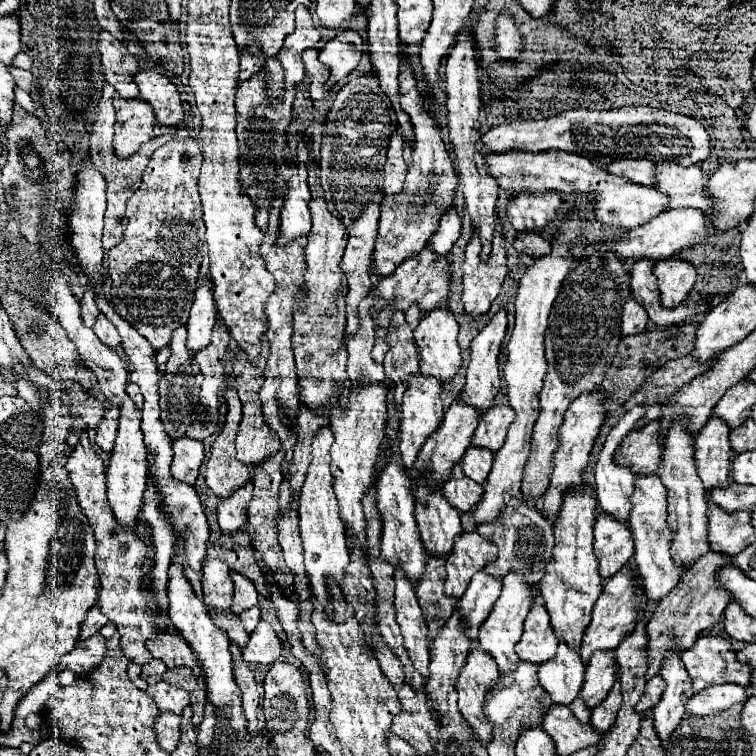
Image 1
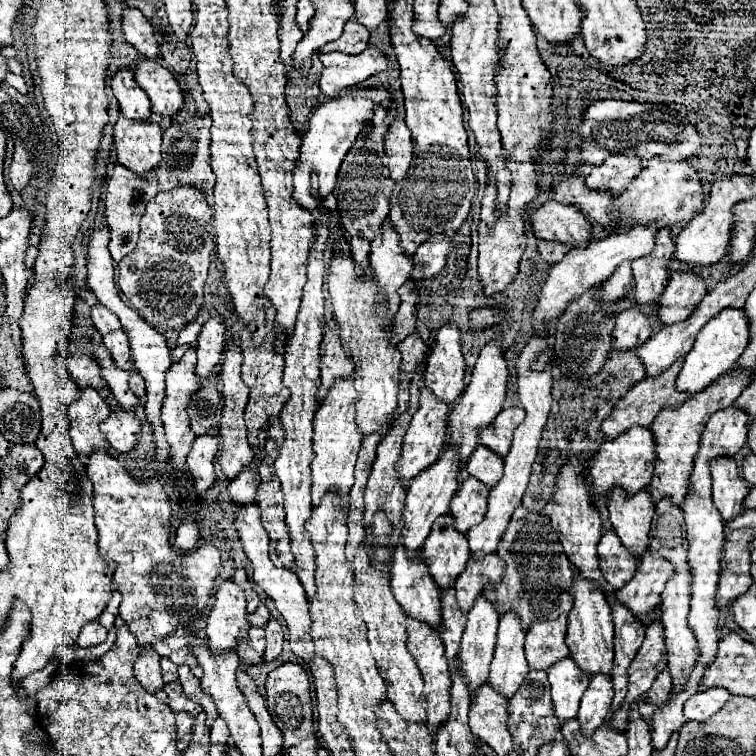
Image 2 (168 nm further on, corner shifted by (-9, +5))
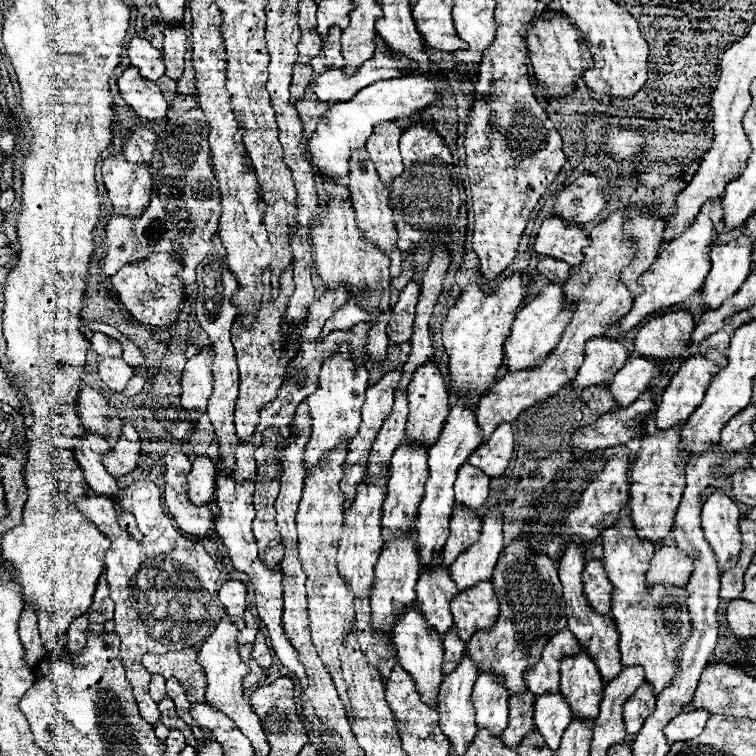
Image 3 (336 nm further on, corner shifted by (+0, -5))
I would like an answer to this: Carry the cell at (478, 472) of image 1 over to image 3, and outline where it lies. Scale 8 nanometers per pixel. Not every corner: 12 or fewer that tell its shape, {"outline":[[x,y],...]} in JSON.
{"outline":[[465,462],[455,480],[455,504],[477,510],[489,478]]}

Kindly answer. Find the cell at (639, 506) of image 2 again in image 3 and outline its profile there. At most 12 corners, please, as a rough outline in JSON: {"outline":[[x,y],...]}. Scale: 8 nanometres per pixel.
{"outline":[[603,530],[623,666],[655,696],[691,636],[687,594],[647,588],[653,544]]}

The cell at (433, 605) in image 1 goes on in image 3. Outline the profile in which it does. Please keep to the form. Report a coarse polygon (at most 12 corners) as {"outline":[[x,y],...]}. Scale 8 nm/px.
{"outline":[[455,628],[443,636],[443,674],[451,674],[465,656],[467,644]]}

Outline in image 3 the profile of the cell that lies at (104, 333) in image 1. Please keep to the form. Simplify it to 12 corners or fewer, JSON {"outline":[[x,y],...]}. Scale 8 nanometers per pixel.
{"outline":[[101,358],[101,380],[123,392],[133,368],[121,358]]}

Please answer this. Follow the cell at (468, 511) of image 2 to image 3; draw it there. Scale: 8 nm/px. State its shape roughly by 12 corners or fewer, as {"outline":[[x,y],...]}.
{"outline":[[455,506],[443,566],[481,536],[479,516]]}

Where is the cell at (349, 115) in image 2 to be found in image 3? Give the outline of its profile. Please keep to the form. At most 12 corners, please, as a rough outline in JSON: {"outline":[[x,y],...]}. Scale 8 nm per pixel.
{"outline":[[437,76],[375,82],[337,102],[309,140],[323,178],[347,182],[373,126],[441,98]]}

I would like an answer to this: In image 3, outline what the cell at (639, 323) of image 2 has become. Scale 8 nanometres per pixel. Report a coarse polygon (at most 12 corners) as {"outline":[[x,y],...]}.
{"outline":[[591,338],[571,382],[577,394],[609,384],[629,358],[625,344]]}

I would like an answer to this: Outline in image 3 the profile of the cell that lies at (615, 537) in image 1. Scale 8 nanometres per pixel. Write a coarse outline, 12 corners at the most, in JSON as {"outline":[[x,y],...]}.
{"outline":[[587,562],[583,592],[597,614],[611,612],[611,592],[603,564]]}

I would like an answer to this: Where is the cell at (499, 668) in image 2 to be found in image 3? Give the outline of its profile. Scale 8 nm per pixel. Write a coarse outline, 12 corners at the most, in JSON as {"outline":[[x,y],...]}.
{"outline":[[493,672],[473,688],[475,724],[501,736],[507,690]]}

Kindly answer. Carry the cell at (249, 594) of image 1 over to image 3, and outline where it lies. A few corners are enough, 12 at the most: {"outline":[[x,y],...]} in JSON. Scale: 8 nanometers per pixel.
{"outline":[[229,580],[219,600],[229,618],[241,628],[245,612],[245,584]]}

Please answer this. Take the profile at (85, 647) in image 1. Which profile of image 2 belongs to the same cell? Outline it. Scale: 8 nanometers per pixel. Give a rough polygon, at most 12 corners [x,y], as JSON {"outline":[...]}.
{"outline":[[88,622],[78,646],[90,648],[106,640],[106,628],[100,622]]}

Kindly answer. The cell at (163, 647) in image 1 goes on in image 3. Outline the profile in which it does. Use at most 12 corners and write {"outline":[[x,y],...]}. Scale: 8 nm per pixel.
{"outline":[[197,650],[145,654],[151,674],[177,678],[189,702],[205,701]]}

